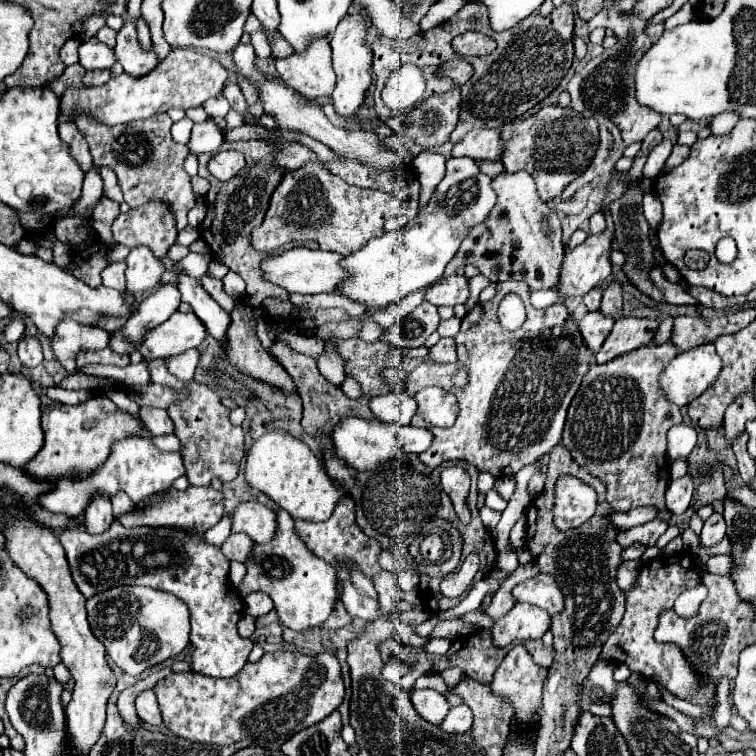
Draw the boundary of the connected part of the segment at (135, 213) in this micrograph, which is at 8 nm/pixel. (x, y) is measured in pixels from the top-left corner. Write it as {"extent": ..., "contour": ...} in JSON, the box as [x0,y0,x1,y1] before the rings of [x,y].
{"extent":[113,202,177,258],"contour":[[[149,202],[147,206],[119,214],[113,222],[115,242],[129,248],[147,246],[155,258],[163,258],[177,240],[175,218],[165,206],[163,202]]]}

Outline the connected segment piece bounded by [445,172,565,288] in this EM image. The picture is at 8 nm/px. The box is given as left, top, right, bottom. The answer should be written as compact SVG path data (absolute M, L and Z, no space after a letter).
M527 172L499 174L493 178L497 204L481 226L473 226L461 242L459 252L449 262L445 276L453 274L457 266L473 264L491 282L521 280L529 288L553 288L559 280L559 266L563 262L563 238L559 216L539 198L533 178Z

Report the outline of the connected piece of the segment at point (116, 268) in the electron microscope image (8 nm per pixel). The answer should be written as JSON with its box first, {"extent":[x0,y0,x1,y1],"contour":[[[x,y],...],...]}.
{"extent":[101,262,125,290],"contour":[[[117,262],[117,264],[111,264],[103,270],[101,274],[103,278],[103,284],[107,288],[115,288],[115,290],[125,290],[125,262]]]}

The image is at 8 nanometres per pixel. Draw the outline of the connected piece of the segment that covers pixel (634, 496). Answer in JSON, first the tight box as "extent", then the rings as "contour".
{"extent":[561,342,681,522],"contour":[[[665,342],[663,346],[653,346],[653,344],[649,344],[649,346],[641,348],[641,350],[633,350],[633,352],[629,352],[629,354],[623,354],[623,356],[615,358],[613,362],[607,362],[607,364],[601,364],[601,366],[593,364],[593,366],[589,368],[589,372],[585,374],[585,378],[583,378],[583,382],[581,382],[581,386],[579,386],[579,390],[577,390],[577,394],[575,394],[575,398],[573,398],[573,402],[571,402],[571,406],[569,406],[569,414],[567,414],[567,422],[565,422],[565,430],[563,430],[563,440],[561,440],[561,442],[563,442],[563,446],[571,452],[573,460],[579,462],[579,466],[583,466],[589,474],[593,474],[595,478],[599,478],[599,480],[603,480],[603,482],[607,484],[607,502],[609,502],[609,506],[611,506],[613,510],[617,510],[617,512],[629,512],[629,510],[633,510],[633,508],[653,506],[653,508],[659,510],[659,514],[657,514],[659,520],[665,520],[665,522],[671,520],[671,512],[665,508],[665,490],[667,490],[667,484],[669,484],[669,460],[667,460],[667,454],[665,454],[665,446],[667,446],[665,434],[667,434],[667,430],[669,430],[671,426],[681,424],[681,410],[679,410],[679,406],[673,406],[671,402],[667,402],[667,398],[665,398],[665,394],[663,394],[663,390],[661,390],[661,386],[659,386],[659,376],[661,376],[663,368],[677,356],[677,352],[679,352],[679,350],[675,348],[673,342]]]}

